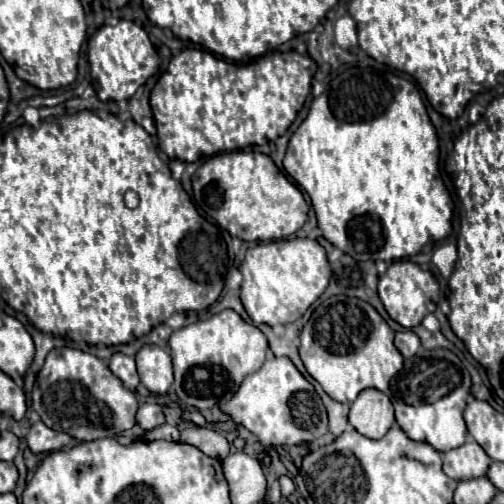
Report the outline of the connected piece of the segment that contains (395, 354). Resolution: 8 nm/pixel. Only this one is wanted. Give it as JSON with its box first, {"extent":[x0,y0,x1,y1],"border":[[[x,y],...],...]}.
{"extent":[299,295,403,401],"border":[[[337,295],[325,299],[305,323],[299,355],[309,375],[331,399],[355,401],[369,387],[387,391],[389,381],[401,371],[403,355],[393,345],[393,335],[387,321],[367,301]]]}

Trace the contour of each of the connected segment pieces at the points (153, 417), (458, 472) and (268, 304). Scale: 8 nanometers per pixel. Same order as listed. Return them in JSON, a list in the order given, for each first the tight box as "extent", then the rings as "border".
[{"extent":[137,403,165,431],"border":[[[143,403],[139,409],[137,409],[137,425],[145,431],[149,429],[155,429],[159,425],[165,423],[165,413],[159,405],[155,403]]]},{"extent":[441,437,491,481],"border":[[[471,437],[461,447],[441,453],[441,461],[443,461],[443,471],[455,481],[481,477],[487,473],[491,465],[491,457]]]},{"extent":[239,239,331,325],"border":[[[279,239],[247,249],[239,267],[243,273],[241,301],[253,323],[287,325],[297,321],[327,289],[331,267],[325,249],[313,239]]]}]

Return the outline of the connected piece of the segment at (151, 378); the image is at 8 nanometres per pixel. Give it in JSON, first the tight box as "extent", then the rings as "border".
{"extent":[137,345,173,393],"border":[[[143,345],[137,351],[137,373],[141,383],[151,391],[151,393],[167,393],[167,389],[173,383],[173,365],[171,357],[165,349],[159,345]]]}

